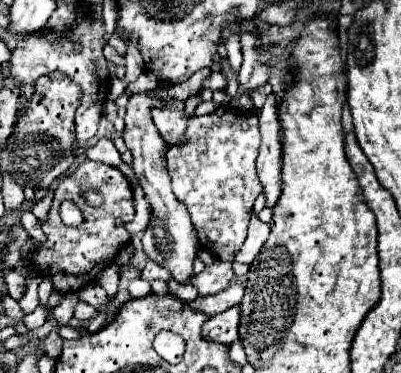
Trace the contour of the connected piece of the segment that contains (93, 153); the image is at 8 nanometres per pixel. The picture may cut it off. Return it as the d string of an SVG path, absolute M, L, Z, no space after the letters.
M103 138L103 140L99 140L95 146L91 146L91 148L87 150L87 158L89 158L89 160L95 160L95 162L109 164L109 166L121 170L121 172L125 174L125 178L127 178L131 184L135 184L133 168L121 160L121 154L117 152L117 148L113 146L113 142L111 142L109 138Z

